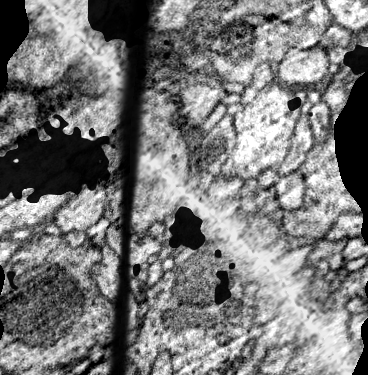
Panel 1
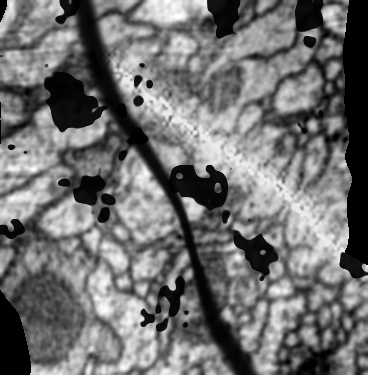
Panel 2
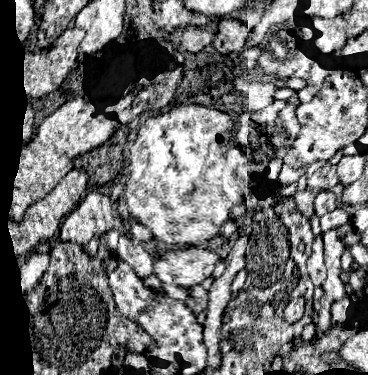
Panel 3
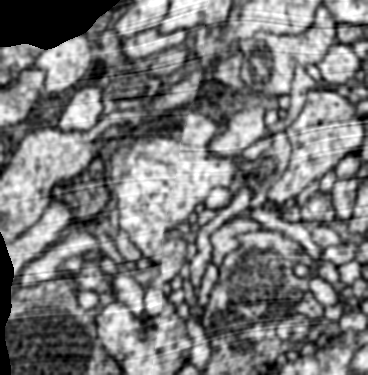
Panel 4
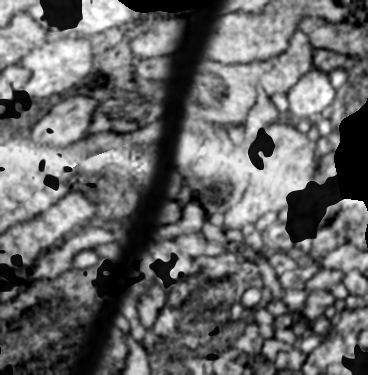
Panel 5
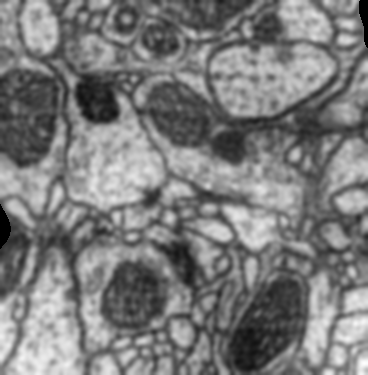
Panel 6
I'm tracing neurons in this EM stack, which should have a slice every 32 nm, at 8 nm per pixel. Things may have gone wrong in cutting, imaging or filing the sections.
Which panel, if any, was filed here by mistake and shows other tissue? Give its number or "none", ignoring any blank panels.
6

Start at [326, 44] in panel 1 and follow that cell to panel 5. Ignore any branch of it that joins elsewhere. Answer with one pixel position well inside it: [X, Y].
[326, 61]

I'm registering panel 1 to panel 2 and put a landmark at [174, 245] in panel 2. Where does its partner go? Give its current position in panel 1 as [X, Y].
[159, 237]

